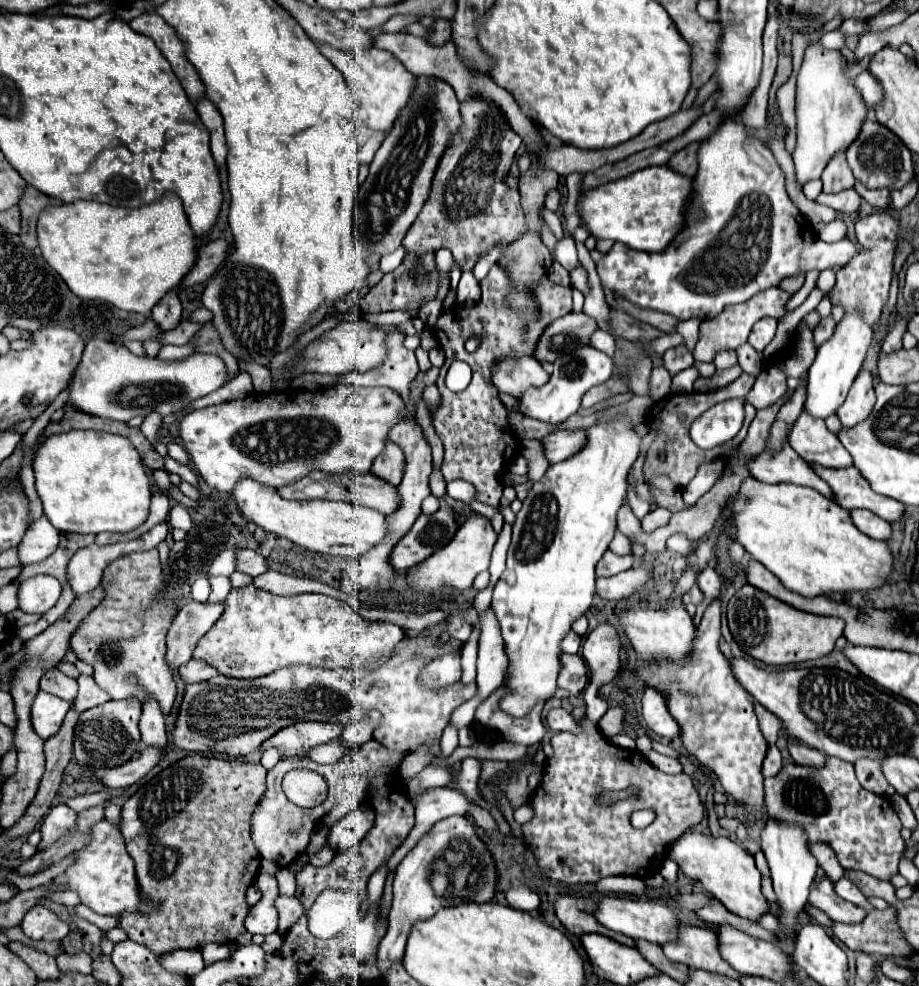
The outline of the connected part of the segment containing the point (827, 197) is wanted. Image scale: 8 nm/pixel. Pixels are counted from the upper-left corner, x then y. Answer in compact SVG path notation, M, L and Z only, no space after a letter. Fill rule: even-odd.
M848 188L848 190L842 190L838 194L820 194L816 202L834 208L842 216L852 216L852 214L858 212L862 198L856 194L856 190L850 190Z

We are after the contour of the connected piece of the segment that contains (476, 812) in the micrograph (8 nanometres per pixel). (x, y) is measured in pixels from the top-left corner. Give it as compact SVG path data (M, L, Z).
M472 806L472 808L470 808L470 814L474 816L474 820L476 820L476 824L478 824L480 828L484 828L486 832L496 832L496 822L494 822L494 818L490 816L488 810L484 810L484 808L480 808L480 806Z

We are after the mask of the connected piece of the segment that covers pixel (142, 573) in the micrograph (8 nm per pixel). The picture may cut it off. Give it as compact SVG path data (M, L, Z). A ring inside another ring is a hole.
M158 550L134 552L110 562L102 576L102 590L102 602L88 614L88 618L84 618L84 622L80 622L76 634L72 634L70 650L78 660L94 668L92 678L110 694L110 698L136 696L144 702L146 696L154 696L162 712L168 714L174 704L176 684L172 670L164 660L164 652L166 632L172 626L172 618L178 614L178 604L164 586ZM126 674L134 674L138 686L128 686L124 680Z

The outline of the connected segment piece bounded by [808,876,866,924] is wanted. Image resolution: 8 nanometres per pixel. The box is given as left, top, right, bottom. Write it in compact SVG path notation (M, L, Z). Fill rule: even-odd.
M822 876L818 882L812 884L808 904L824 910L834 922L846 922L846 924L850 924L850 922L862 922L864 914L866 914L862 908L858 908L858 906L854 906L850 902L844 902L840 898L834 892L832 880L828 876Z

